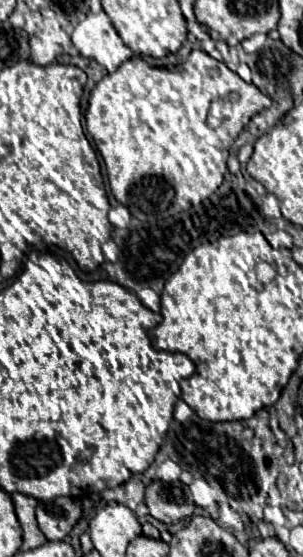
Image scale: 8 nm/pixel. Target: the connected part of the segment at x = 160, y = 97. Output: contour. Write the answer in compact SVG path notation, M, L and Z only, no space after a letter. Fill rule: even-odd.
M193 50L185 62L175 66L175 70L149 66L141 58L127 60L117 72L107 74L91 90L85 120L107 166L113 196L123 202L135 218L155 220L157 216L169 218L187 212L187 208L201 204L201 198L213 194L227 172L227 156L233 140L255 114L269 106L271 98L255 84L247 84L207 52Z

